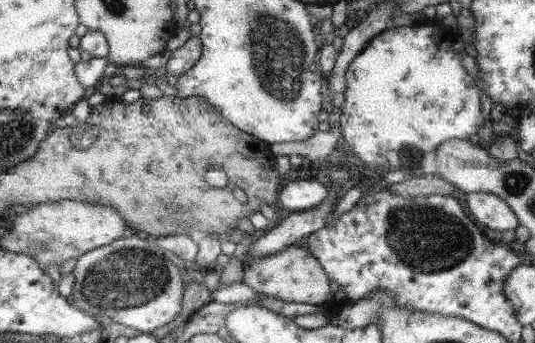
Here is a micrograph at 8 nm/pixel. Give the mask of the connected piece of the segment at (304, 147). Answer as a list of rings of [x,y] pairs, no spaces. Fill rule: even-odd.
[[[317,130],[310,138],[303,141],[270,144],[270,152],[273,157],[283,155],[286,160],[290,156],[309,159],[309,165],[311,165],[311,161],[325,159],[335,149],[336,143],[337,131],[327,133]]]

